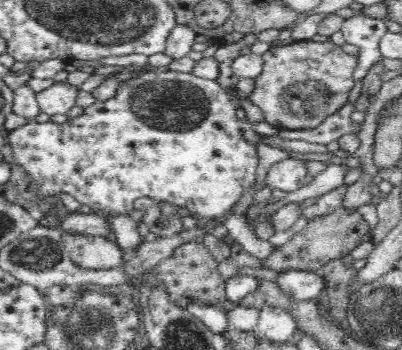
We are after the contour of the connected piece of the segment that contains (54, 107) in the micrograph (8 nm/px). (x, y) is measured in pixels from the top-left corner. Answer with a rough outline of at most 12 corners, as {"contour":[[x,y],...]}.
{"contour":[[57,82],[36,95],[47,115],[65,115],[79,89]]}

